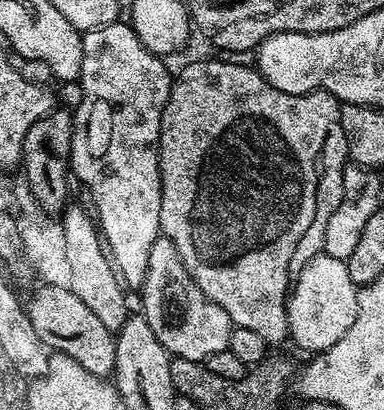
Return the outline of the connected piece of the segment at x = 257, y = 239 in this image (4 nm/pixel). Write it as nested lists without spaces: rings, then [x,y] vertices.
[[[196,60],[193,64],[188,64],[180,72],[180,77],[175,77],[172,93],[168,96],[168,101],[164,107],[164,113],[160,119],[160,181],[162,182],[162,210],[160,211],[160,231],[163,235],[171,238],[174,246],[178,250],[178,254],[182,258],[182,262],[186,266],[186,270],[194,278],[194,282],[202,290],[202,294],[206,294],[206,298],[210,298],[218,306],[222,306],[222,310],[226,310],[228,317],[232,319],[235,327],[246,327],[249,330],[254,330],[259,337],[264,338],[268,346],[280,344],[283,340],[289,339],[288,335],[288,294],[290,291],[290,273],[293,271],[292,259],[296,256],[296,251],[301,252],[301,257],[307,258],[310,256],[321,255],[324,247],[324,231],[326,230],[326,222],[330,222],[330,214],[334,214],[334,210],[338,206],[338,202],[342,198],[342,186],[344,185],[344,169],[349,163],[348,159],[348,143],[346,142],[346,134],[340,125],[340,109],[341,101],[335,96],[331,96],[329,92],[307,92],[306,94],[286,94],[282,90],[278,90],[266,82],[266,78],[261,76],[255,67],[247,68],[244,64],[231,64],[228,60],[212,60],[207,64],[204,60]]]

